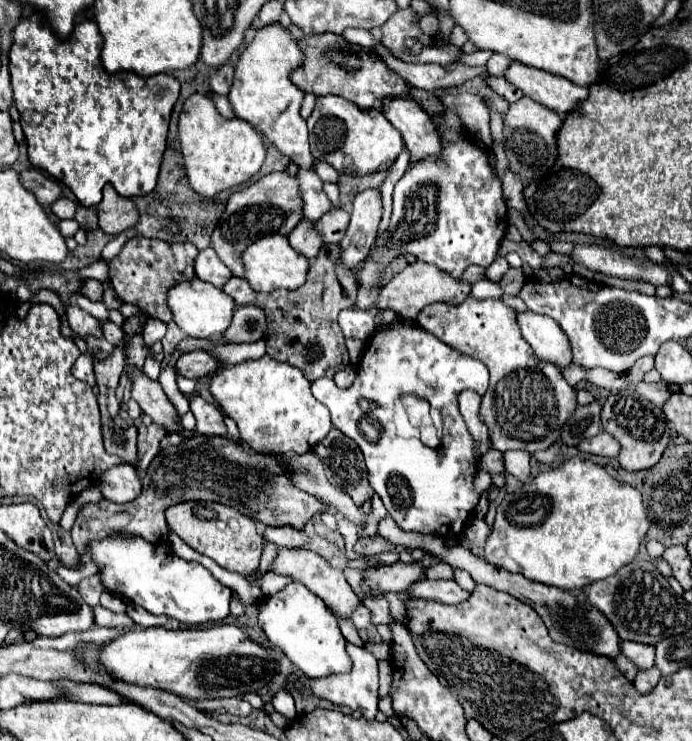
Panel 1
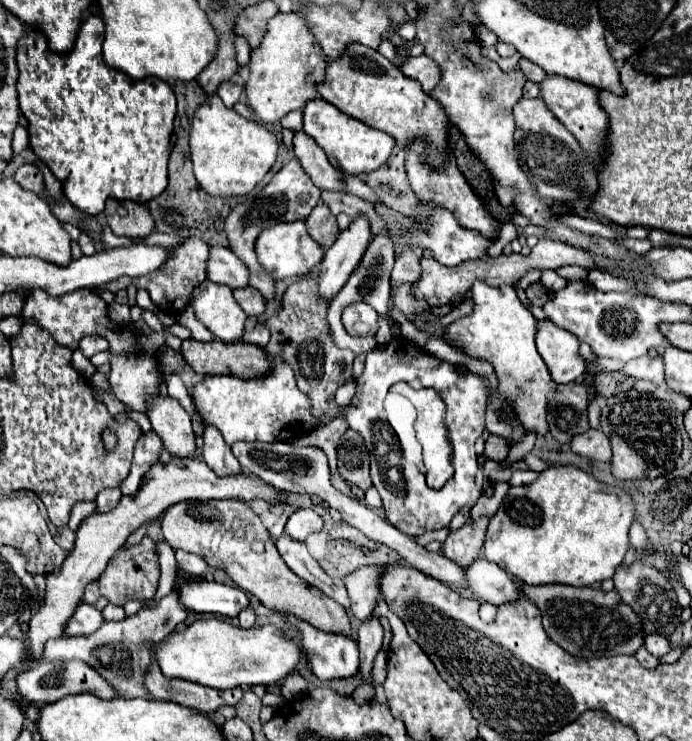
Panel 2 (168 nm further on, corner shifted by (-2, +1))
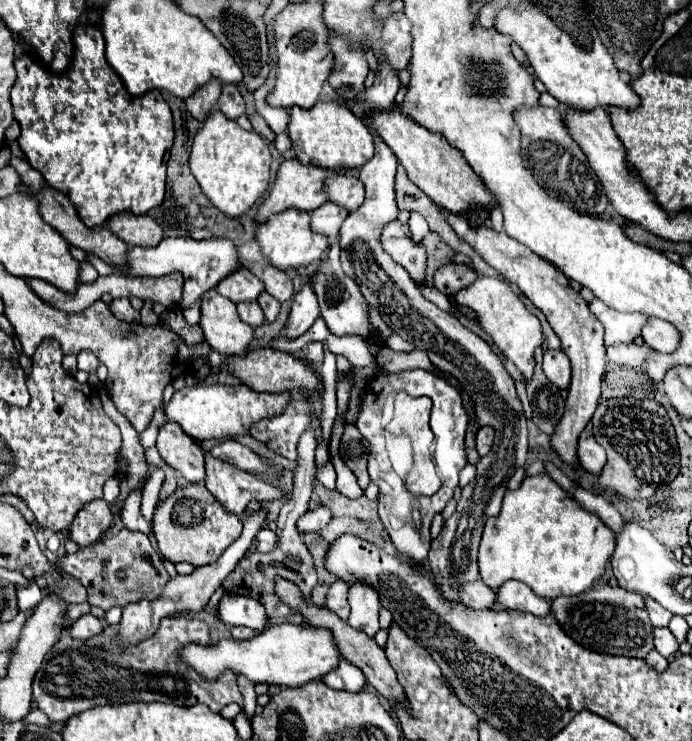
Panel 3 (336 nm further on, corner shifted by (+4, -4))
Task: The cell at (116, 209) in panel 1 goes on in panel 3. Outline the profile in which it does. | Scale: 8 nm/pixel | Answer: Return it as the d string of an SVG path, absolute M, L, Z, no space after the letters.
M130 212L124 214L116 214L114 218L110 218L108 228L126 244L130 246L156 246L162 238L164 232L158 226L158 222L150 216L136 216Z

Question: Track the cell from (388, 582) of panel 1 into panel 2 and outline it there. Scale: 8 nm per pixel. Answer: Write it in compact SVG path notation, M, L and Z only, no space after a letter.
M366 565L366 567L358 567L356 571L344 577L352 601L350 609L360 621L366 621L372 615L372 609L382 599L380 581L384 577L384 569L386 569L384 565Z

